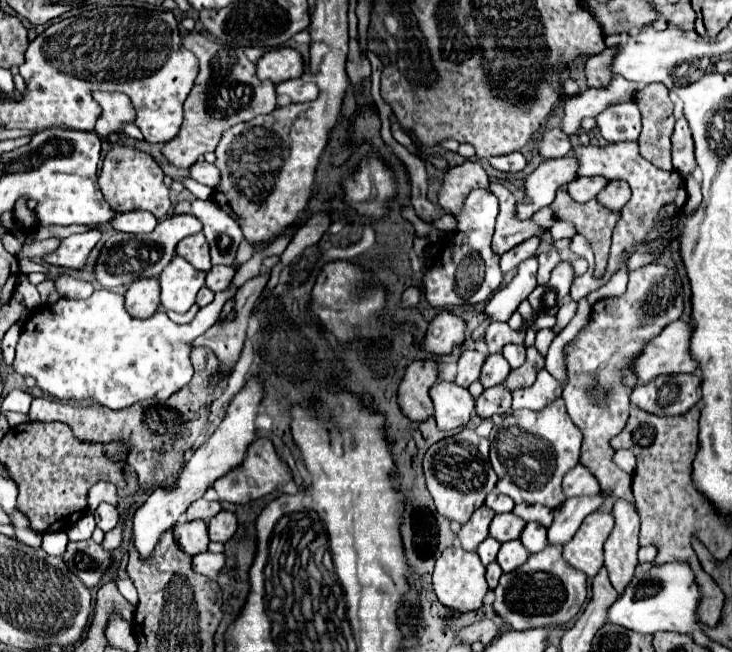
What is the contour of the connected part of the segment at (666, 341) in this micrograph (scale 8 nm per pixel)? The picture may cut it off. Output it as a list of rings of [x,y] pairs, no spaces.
[[[673,321],[659,337],[647,343],[645,351],[635,361],[635,375],[641,383],[655,379],[657,375],[695,373],[697,361],[691,357],[689,339],[693,325],[687,321]]]

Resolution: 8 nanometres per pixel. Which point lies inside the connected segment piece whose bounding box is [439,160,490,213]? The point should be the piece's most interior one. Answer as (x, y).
(459, 181)

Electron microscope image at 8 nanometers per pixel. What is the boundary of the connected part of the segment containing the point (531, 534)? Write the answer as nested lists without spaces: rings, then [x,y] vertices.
[[[527,523],[521,533],[521,543],[529,553],[537,553],[547,547],[547,529],[541,523]]]

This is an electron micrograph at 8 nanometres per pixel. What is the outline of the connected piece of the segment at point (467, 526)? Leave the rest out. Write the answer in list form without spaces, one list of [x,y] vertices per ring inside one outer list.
[[[483,505],[483,507],[479,507],[471,515],[471,519],[467,523],[463,523],[463,527],[461,527],[461,531],[459,531],[457,537],[459,537],[461,547],[465,551],[475,551],[477,545],[487,539],[487,535],[489,535],[489,523],[491,523],[493,517],[495,517],[495,511],[491,511],[489,507]]]

